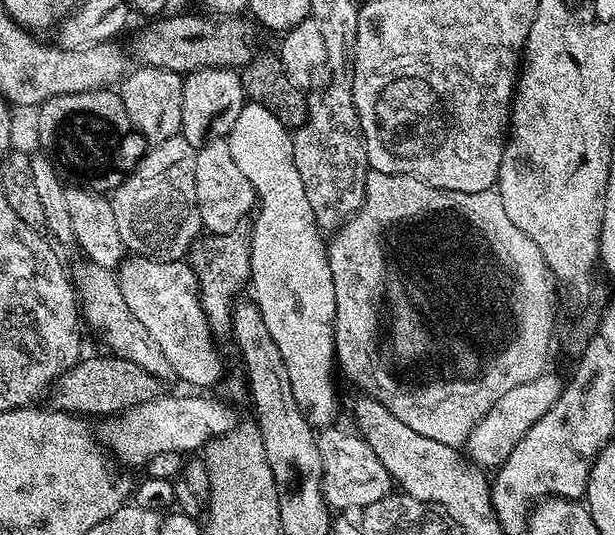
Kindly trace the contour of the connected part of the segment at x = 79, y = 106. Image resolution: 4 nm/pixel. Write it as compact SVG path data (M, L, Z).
M95 88L81 94L61 94L38 105L38 112L38 147L55 161L56 169L62 170L62 179L68 185L110 194L145 155L145 141L131 127L118 91Z

